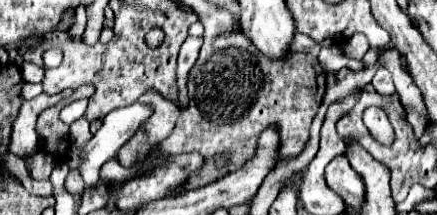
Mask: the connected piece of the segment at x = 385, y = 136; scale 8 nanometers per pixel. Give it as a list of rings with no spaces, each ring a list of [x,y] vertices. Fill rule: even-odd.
[[[365,113],[363,115],[363,121],[365,121],[365,127],[371,131],[371,135],[383,143],[383,145],[391,145],[395,141],[395,131],[389,123],[389,117],[383,117],[385,113]]]

